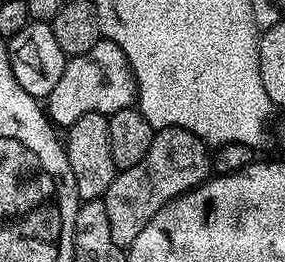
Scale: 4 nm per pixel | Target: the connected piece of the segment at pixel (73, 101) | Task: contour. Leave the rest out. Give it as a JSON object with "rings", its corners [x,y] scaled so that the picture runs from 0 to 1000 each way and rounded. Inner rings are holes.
{"rings":[[[351,153],[312,183],[312,198],[284,198],[284,214],[267,221],[239,218],[214,305],[200,305],[200,321],[186,321],[186,351],[165,359],[158,416],[196,485],[232,489],[330,420],[379,443],[414,420],[442,420],[477,374],[474,279],[453,260],[439,198],[425,198],[411,168]]]}

